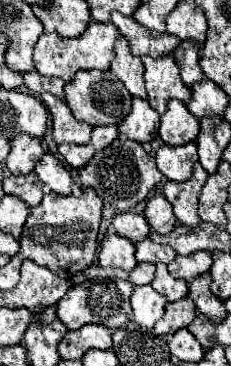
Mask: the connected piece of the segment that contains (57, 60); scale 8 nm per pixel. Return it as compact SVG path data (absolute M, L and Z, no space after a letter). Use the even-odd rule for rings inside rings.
M91 21L87 31L81 37L75 39L65 39L57 33L41 33L37 45L35 45L35 55L33 61L37 65L37 71L45 77L59 77L65 83L73 81L77 71L83 69L99 69L99 71L107 71L113 59L113 43L119 37L119 31L113 23L97 23Z

